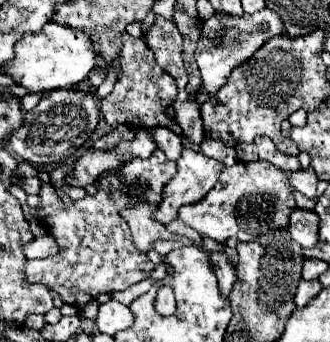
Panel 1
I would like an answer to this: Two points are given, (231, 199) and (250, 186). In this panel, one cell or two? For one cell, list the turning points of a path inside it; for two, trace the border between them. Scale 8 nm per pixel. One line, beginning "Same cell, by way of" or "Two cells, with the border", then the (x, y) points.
Same cell, by way of (240, 189)

